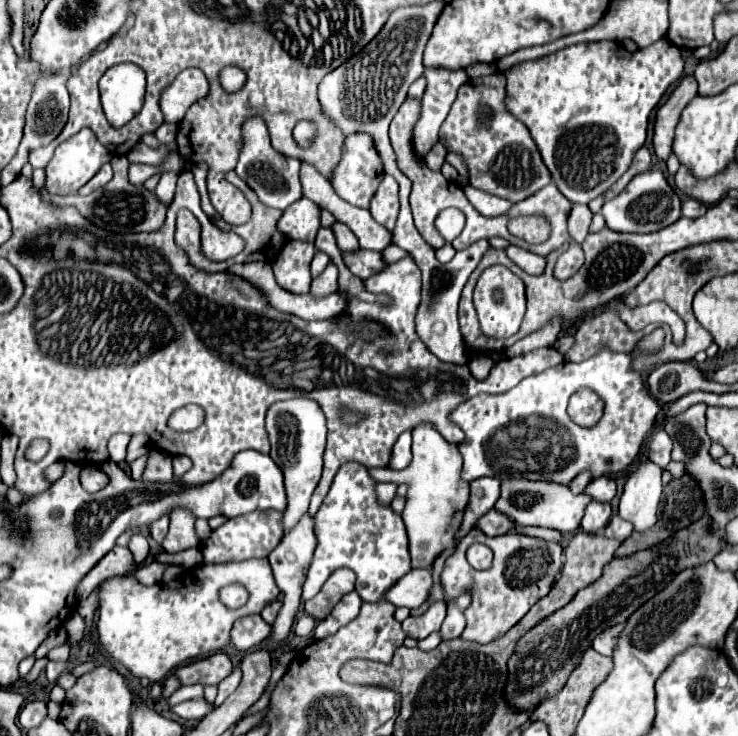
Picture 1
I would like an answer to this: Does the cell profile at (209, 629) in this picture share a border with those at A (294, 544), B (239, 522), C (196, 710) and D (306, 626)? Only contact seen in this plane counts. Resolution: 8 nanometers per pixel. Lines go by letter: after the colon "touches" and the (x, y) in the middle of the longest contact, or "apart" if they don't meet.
A: touches (274, 577)
B: touches (235, 561)
C: apart
D: apart

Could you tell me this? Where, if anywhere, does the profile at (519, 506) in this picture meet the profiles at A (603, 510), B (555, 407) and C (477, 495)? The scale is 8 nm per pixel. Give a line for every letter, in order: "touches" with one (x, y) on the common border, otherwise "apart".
A: touches (583, 514)
B: touches (535, 481)
C: touches (498, 495)

